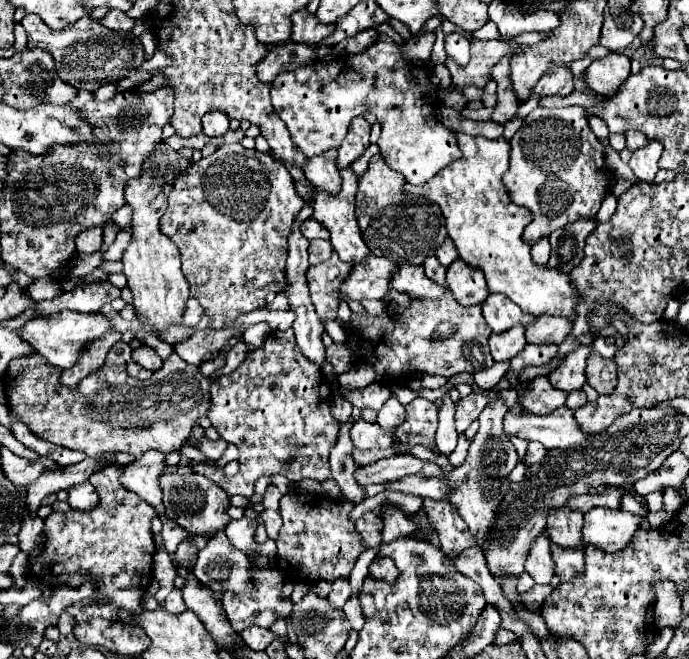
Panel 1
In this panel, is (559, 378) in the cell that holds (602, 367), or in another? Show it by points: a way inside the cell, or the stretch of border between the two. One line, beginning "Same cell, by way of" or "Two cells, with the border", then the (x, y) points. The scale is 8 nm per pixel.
Two cells, with the border (587, 383), (587, 359), (590, 355), (590, 352), (592, 351)

